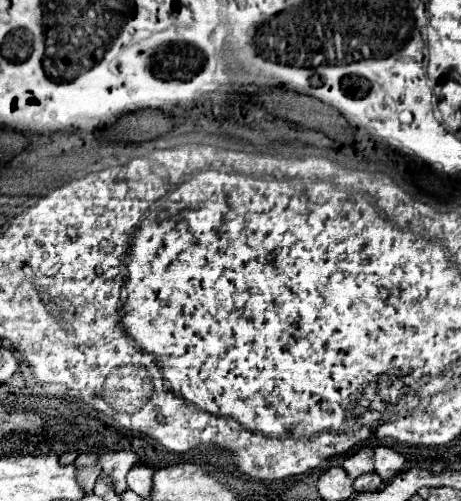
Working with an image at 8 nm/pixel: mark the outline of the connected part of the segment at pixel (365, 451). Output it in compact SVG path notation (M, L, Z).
M362 447L358 453L350 455L346 461L344 461L344 469L346 473L356 479L364 473L372 473L374 471L374 457L372 457L372 447Z

